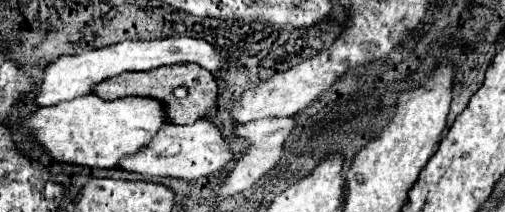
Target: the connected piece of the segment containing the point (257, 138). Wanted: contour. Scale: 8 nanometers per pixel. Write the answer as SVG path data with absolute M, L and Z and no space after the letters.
M285 117L285 119L259 119L259 121L249 121L245 125L235 125L233 127L233 135L243 139L245 149L243 149L243 155L235 161L235 167L231 171L227 171L225 180L223 182L220 182L218 179L216 180L213 186L214 192L218 196L232 196L243 191L243 189L247 189L249 185L253 185L257 179L261 179L281 159L283 143L285 143L287 135L291 135L295 125L297 123L295 123L293 117Z

